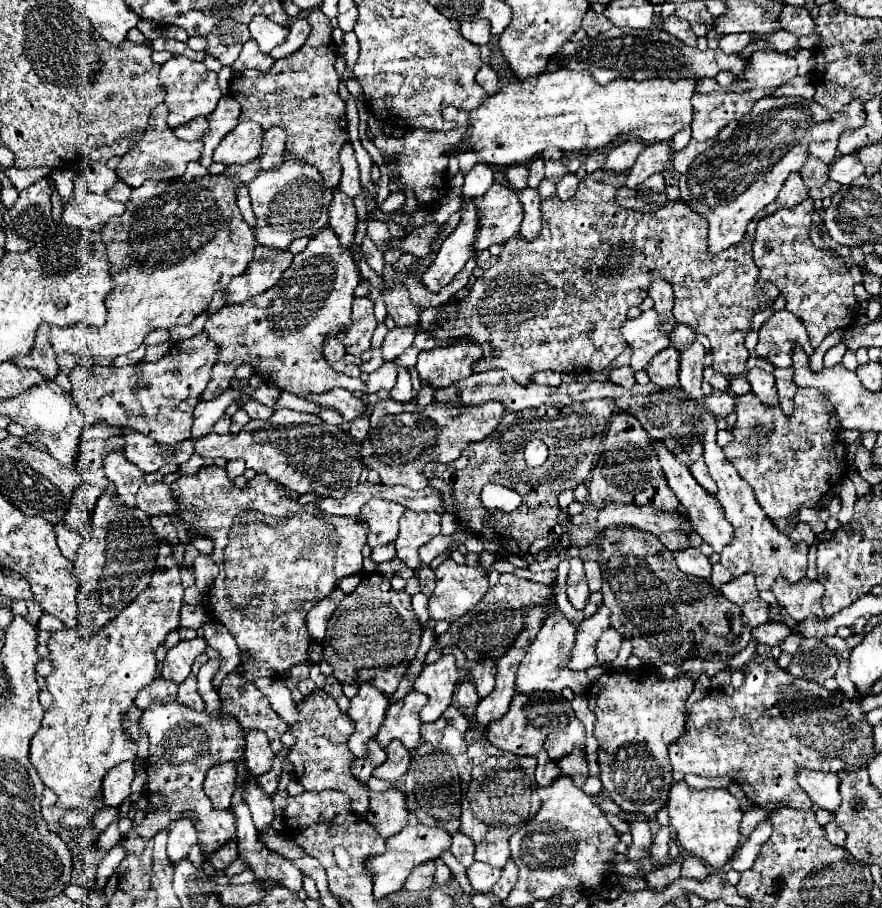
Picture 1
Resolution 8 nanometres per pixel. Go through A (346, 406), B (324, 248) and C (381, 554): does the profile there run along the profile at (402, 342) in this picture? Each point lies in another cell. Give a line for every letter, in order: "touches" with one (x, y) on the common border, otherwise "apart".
A: apart
B: touches (398, 355)
C: apart

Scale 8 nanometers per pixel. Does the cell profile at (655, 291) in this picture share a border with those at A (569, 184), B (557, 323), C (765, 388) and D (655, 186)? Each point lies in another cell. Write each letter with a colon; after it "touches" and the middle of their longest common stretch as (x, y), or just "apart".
A: apart
B: touches (670, 285)
C: apart
D: apart

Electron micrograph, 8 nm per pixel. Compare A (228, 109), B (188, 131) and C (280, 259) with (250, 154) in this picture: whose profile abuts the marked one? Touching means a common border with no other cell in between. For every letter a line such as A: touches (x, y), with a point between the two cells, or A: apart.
A: touches (222, 139)
B: apart
C: apart

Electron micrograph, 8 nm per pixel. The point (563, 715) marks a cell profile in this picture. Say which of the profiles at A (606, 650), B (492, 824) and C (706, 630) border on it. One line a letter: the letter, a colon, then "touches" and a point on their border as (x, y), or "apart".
A: apart
B: touches (509, 751)
C: apart

